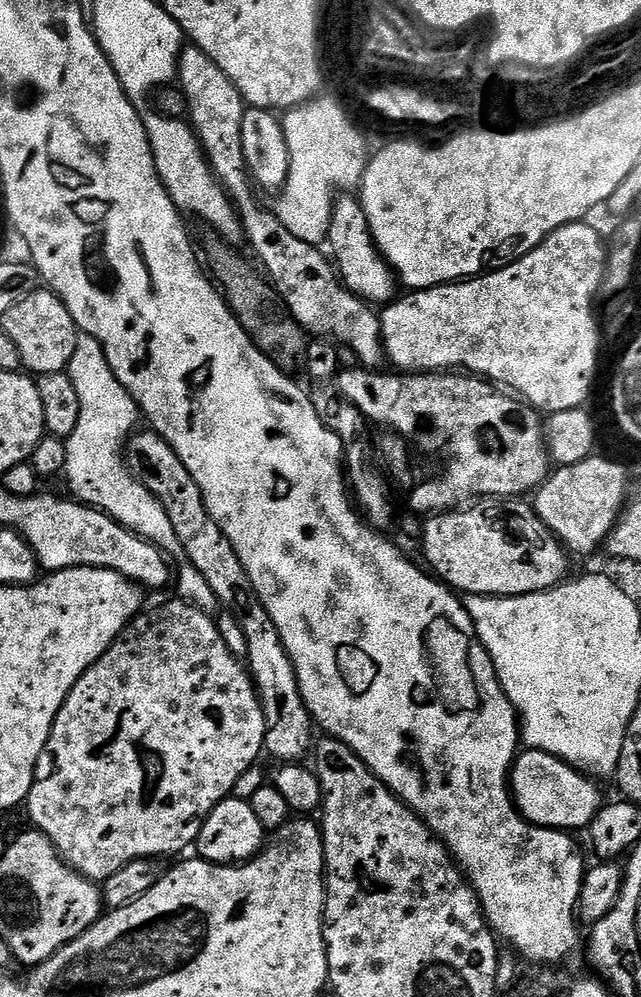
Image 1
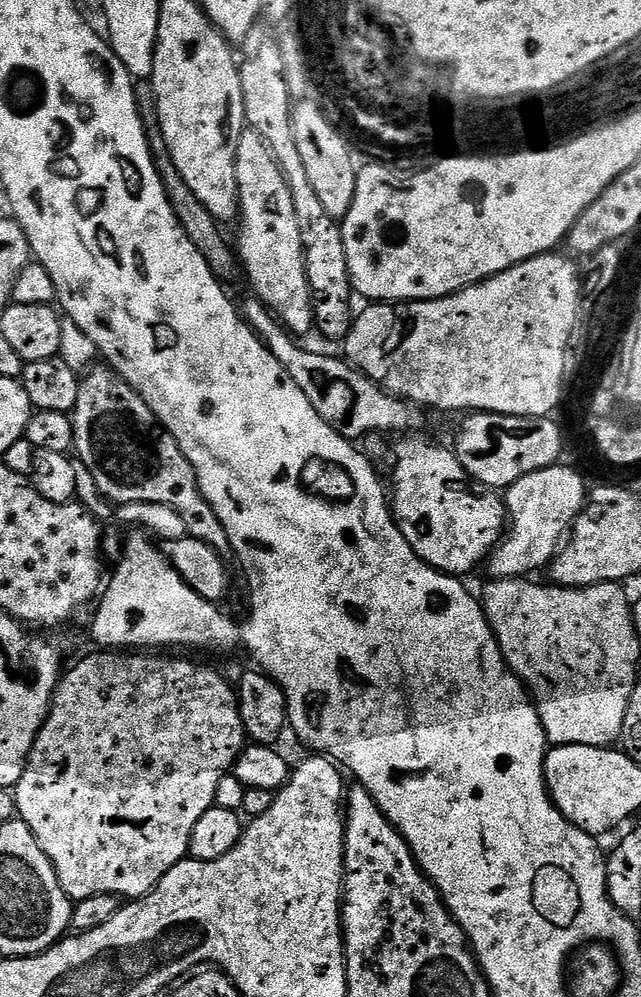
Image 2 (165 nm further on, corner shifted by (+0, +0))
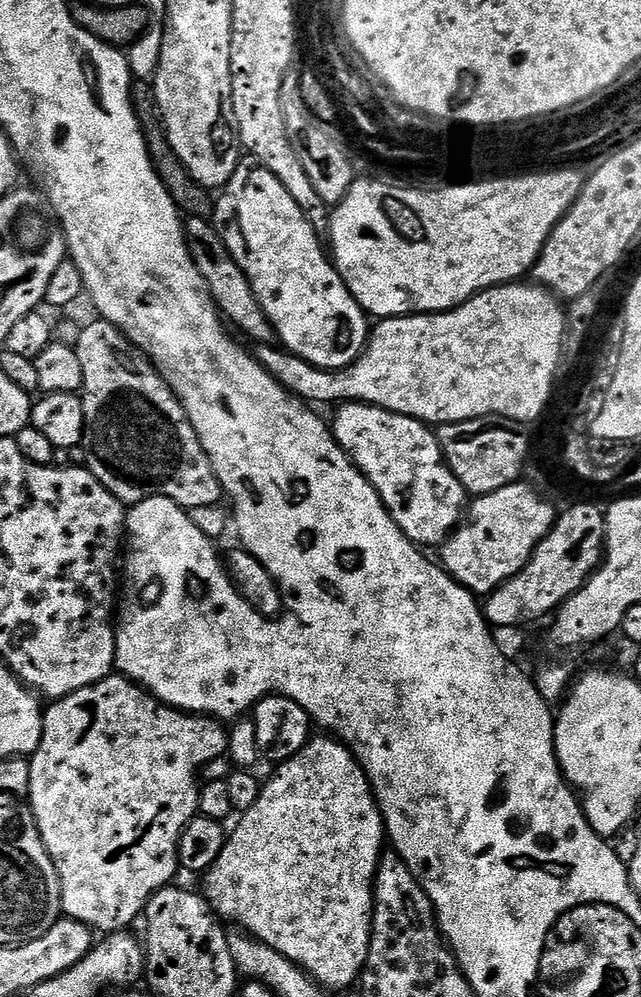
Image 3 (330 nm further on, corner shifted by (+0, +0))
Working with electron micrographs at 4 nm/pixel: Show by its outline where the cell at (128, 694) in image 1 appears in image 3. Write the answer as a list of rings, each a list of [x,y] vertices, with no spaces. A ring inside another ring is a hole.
[[[113,674],[102,678],[96,684],[86,686],[74,694],[53,700],[43,709],[44,729],[38,750],[30,757],[30,790],[26,800],[32,809],[32,816],[40,831],[42,842],[54,862],[54,870],[60,883],[60,906],[63,915],[70,920],[77,920],[100,934],[115,934],[131,929],[131,924],[141,919],[148,899],[159,888],[169,887],[178,873],[176,847],[184,827],[192,821],[198,812],[200,789],[198,777],[201,769],[212,760],[225,755],[228,750],[228,732],[223,723],[207,716],[194,716],[191,712],[180,712],[161,704],[152,693],[141,688],[133,680],[123,674]]]

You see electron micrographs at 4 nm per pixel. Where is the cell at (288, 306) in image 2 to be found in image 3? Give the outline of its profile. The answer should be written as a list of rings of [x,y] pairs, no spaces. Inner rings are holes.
[[[251,166],[252,168],[244,167],[237,167],[235,174],[230,178],[230,182],[225,184],[219,193],[219,196],[221,195],[220,200],[218,196],[218,199],[215,201],[214,223],[216,231],[219,232],[222,239],[226,242],[226,246],[230,250],[234,262],[238,262],[238,266],[246,274],[246,278],[254,290],[254,294],[266,314],[266,318],[272,323],[272,328],[276,332],[276,340],[287,351],[294,353],[298,358],[302,358],[314,368],[325,370],[349,368],[364,353],[364,348],[368,344],[368,333],[370,331],[370,317],[368,313],[365,312],[364,307],[350,294],[350,290],[344,284],[344,279],[336,271],[325,245],[324,248],[320,245],[321,237],[314,230],[314,226],[310,226],[306,214],[302,214],[302,206],[298,206],[298,202],[294,202],[294,198],[290,198],[290,194],[286,191],[286,186],[282,186],[282,182],[278,182],[278,178],[274,178],[274,174],[270,174],[270,170],[259,166]]]

